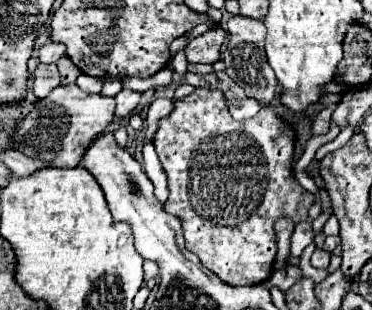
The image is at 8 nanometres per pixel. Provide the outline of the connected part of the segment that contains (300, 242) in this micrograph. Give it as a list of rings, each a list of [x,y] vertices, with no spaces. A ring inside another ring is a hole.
[[[300,222],[295,225],[292,232],[292,246],[290,246],[290,254],[292,256],[300,256],[302,250],[312,244],[314,233],[312,225],[309,222]]]

